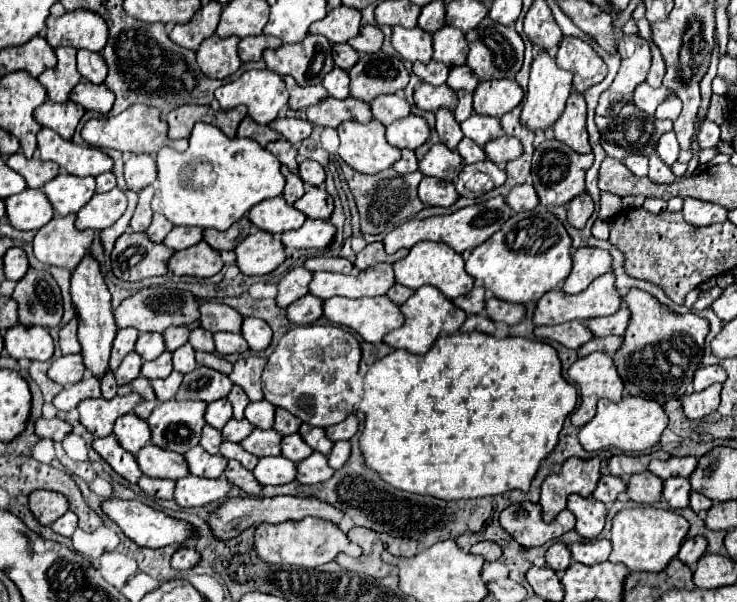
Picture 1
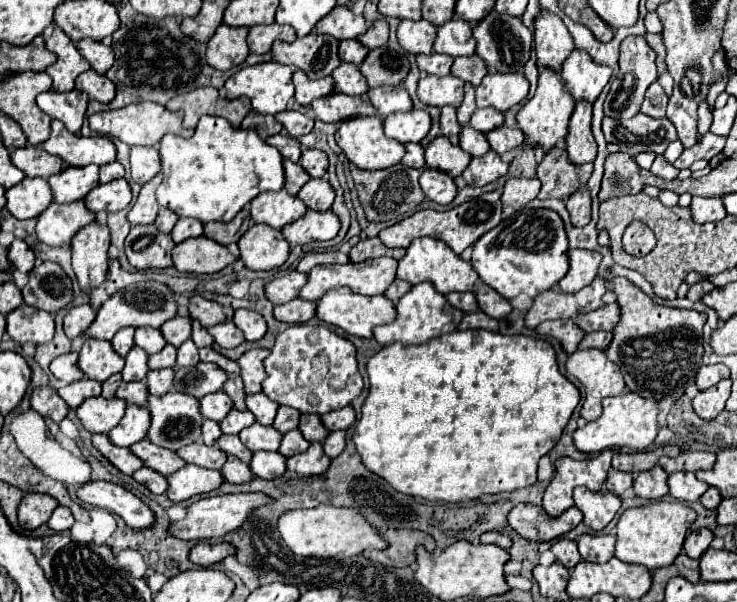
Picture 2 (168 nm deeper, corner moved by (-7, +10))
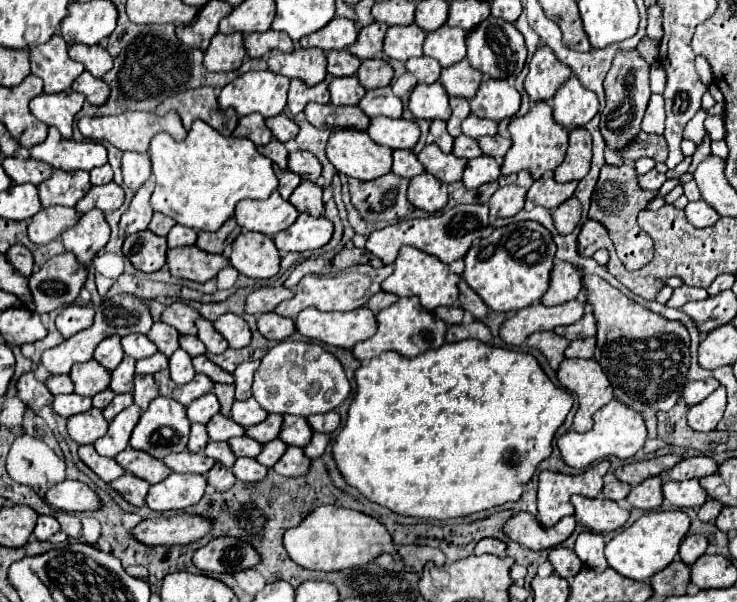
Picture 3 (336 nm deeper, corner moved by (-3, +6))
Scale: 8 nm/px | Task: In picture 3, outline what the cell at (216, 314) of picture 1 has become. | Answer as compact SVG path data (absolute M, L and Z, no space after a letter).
M174 302L174 304L166 306L166 310L160 316L160 322L174 326L180 334L196 336L196 326L194 326L196 318L200 318L200 314L194 308L190 308L184 302Z

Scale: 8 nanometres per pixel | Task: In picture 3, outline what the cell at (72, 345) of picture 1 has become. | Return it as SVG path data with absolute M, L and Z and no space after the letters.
M66 306L58 318L56 318L56 328L60 330L60 334L64 338L74 336L80 330L86 330L88 326L92 326L92 318L94 318L94 308L88 306Z

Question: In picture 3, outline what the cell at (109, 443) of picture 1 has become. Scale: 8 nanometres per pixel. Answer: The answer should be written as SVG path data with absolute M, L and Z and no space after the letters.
M92 444L80 446L78 448L78 456L80 460L104 482L112 482L116 478L120 478L124 474L124 468L114 460L114 458L104 458L100 456Z

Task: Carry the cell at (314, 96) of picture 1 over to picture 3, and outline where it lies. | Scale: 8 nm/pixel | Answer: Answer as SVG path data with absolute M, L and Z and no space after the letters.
M328 78L316 86L306 86L300 80L292 80L290 90L288 90L288 108L292 116L300 114L308 102L318 102L318 104L328 104L330 94L328 94Z

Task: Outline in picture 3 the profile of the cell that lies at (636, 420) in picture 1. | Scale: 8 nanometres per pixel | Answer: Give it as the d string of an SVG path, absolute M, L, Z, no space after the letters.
M612 400L610 404L606 404L600 412L594 414L592 420L594 420L592 430L584 434L576 434L574 430L570 430L564 436L560 436L556 442L562 460L576 470L582 470L590 466L592 462L608 458L608 456L616 456L620 460L632 458L646 442L646 426L644 426L642 416L636 410L620 404L618 400Z

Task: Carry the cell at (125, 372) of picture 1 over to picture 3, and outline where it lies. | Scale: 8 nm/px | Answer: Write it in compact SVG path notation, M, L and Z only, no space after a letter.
M124 356L124 360L118 364L118 368L116 368L116 370L112 370L110 390L114 390L116 394L126 394L126 392L132 392L134 364L136 364L136 360L132 360L132 358Z

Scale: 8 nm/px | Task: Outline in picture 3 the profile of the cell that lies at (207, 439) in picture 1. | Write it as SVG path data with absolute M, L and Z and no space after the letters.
M192 424L190 428L190 440L188 440L188 450L190 452L202 452L208 444L208 434L204 424Z

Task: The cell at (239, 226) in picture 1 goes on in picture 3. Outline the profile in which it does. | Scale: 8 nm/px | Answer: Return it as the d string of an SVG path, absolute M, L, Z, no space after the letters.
M230 218L230 220L224 222L222 228L216 230L216 232L198 232L196 246L198 246L200 250L212 252L212 254L222 254L222 250L224 250L226 246L230 246L240 232L242 232L242 228L238 226L238 222L236 222L234 218Z

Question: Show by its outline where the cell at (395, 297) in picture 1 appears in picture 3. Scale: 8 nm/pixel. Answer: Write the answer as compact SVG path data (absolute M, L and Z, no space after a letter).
M378 292L378 294L374 294L370 300L368 300L368 308L374 312L374 314L378 314L380 310L384 310L384 308L388 308L390 304L394 304L398 298L394 296L394 294L388 294L388 292Z

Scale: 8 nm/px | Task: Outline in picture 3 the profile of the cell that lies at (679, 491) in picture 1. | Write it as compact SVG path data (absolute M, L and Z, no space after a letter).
M668 480L662 486L662 494L674 508L700 508L708 498L698 480L684 480L684 482Z

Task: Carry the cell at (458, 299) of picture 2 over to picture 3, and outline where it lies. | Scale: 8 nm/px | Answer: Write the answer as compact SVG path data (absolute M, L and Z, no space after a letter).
M450 306L450 308L436 308L434 314L440 320L444 320L446 324L460 324L462 316L464 316L464 310L460 306Z

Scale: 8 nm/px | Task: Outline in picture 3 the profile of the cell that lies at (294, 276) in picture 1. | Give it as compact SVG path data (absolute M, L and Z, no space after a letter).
M276 286L276 288L256 288L254 292L248 294L246 298L246 314L264 314L264 312L272 312L282 300L290 300L294 296L292 290L284 288L284 286Z

